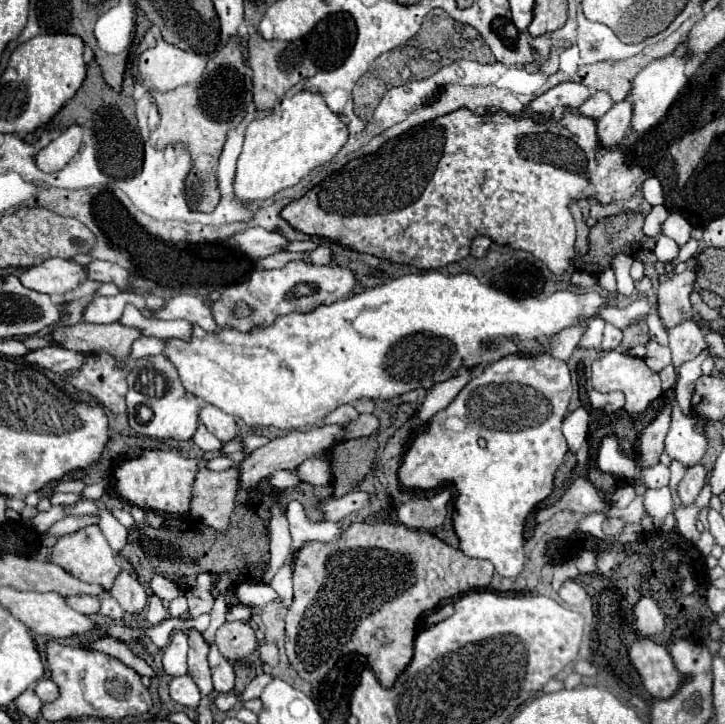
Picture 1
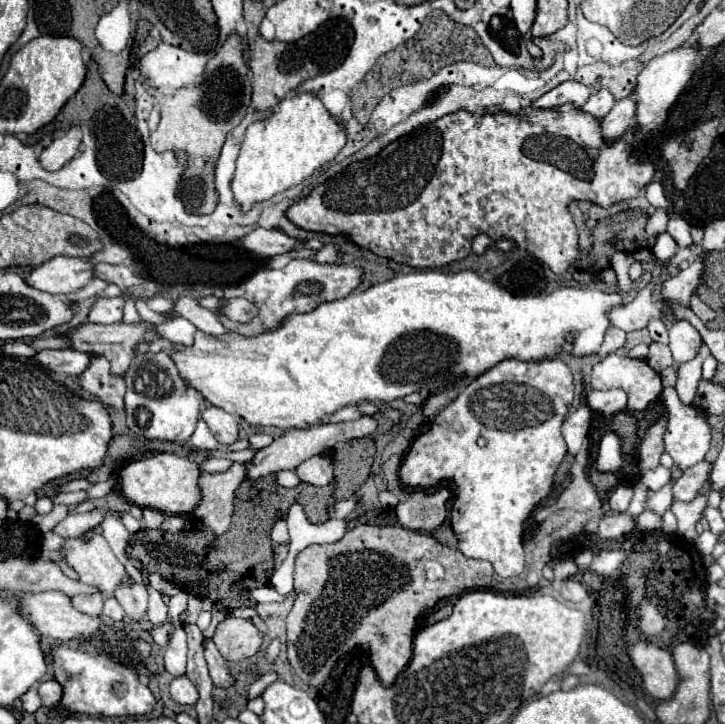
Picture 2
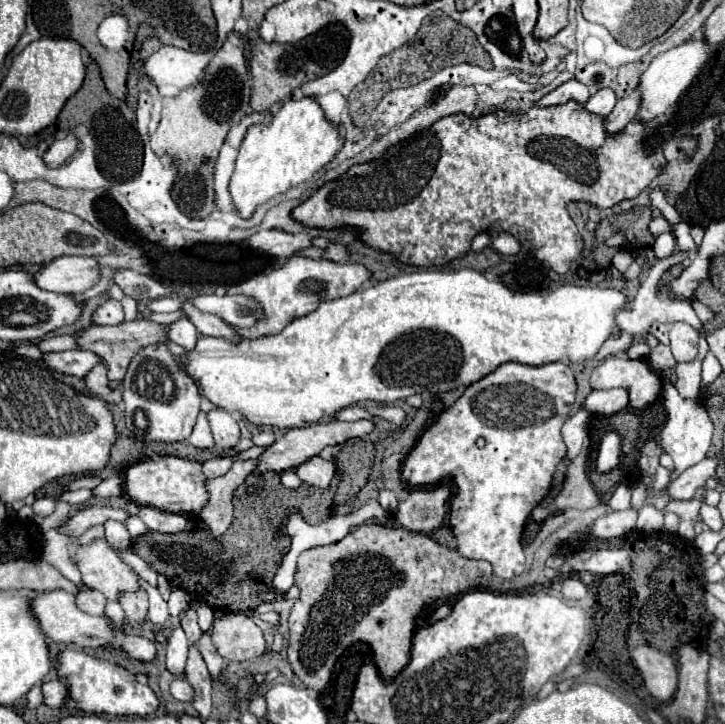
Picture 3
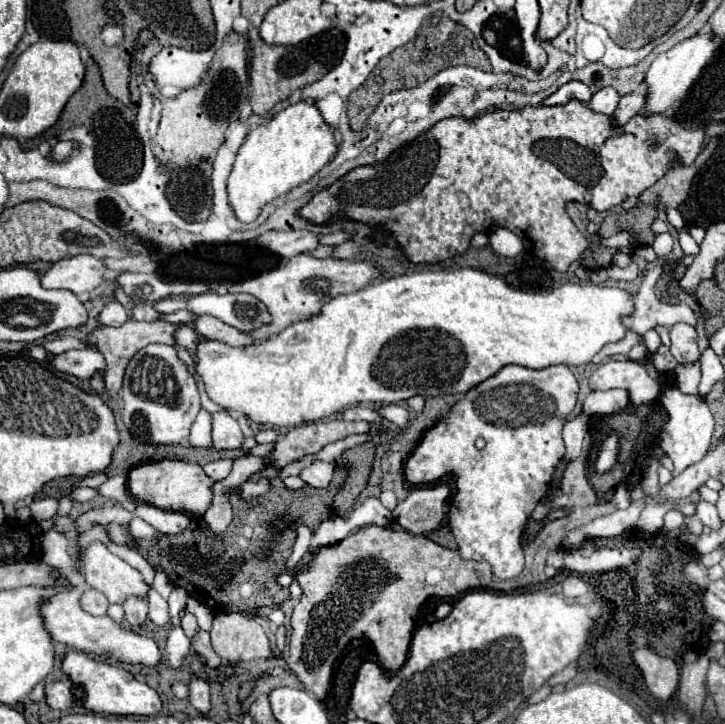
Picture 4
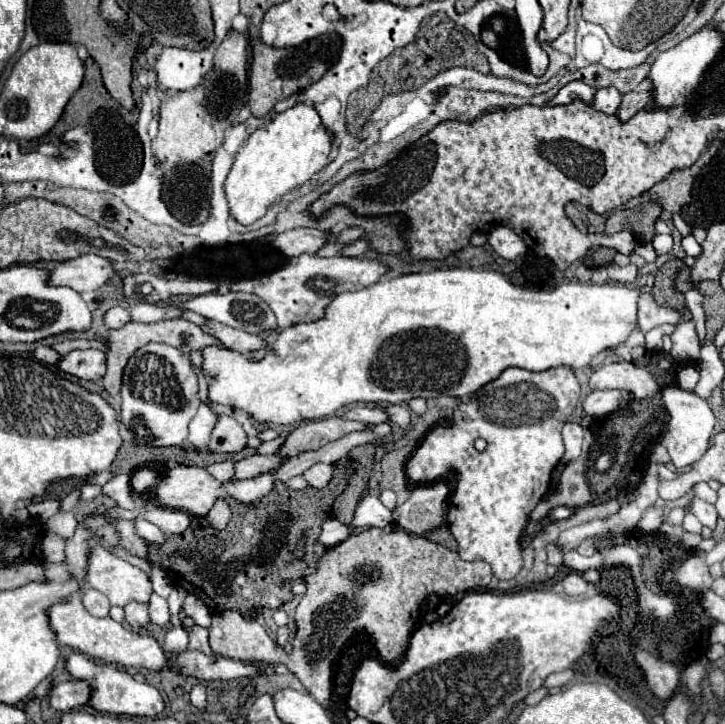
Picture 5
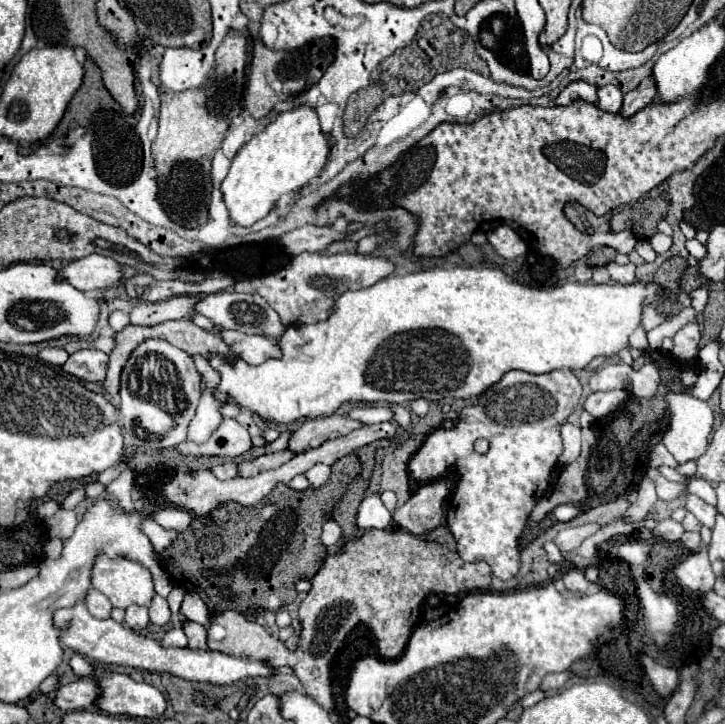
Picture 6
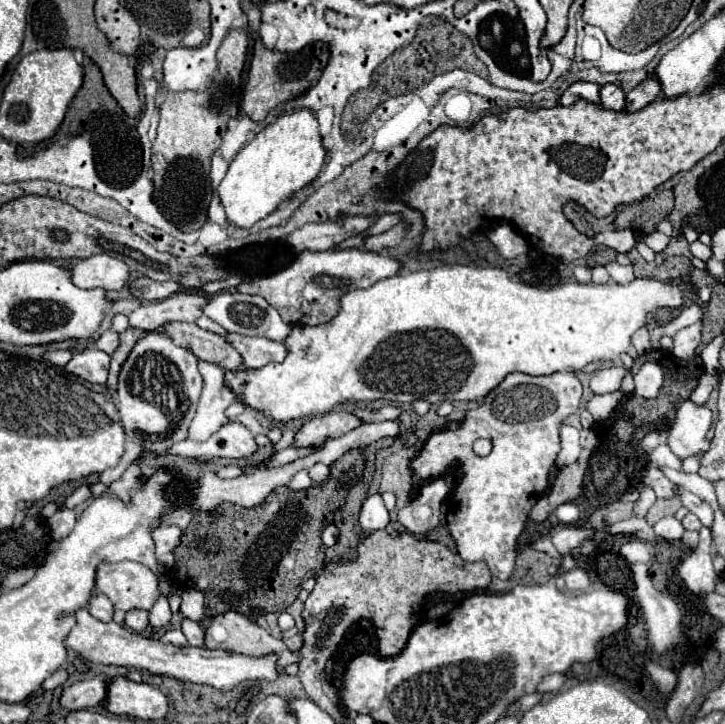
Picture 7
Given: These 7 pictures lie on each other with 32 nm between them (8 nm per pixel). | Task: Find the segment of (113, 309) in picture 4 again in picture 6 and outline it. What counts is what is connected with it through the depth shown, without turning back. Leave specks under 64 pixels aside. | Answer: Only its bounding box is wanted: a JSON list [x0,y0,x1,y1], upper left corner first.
[108,310,128,330]

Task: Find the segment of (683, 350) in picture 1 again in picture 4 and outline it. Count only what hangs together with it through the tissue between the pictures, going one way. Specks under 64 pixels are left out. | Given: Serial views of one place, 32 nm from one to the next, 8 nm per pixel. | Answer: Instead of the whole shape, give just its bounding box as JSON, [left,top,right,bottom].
[670,322,700,362]

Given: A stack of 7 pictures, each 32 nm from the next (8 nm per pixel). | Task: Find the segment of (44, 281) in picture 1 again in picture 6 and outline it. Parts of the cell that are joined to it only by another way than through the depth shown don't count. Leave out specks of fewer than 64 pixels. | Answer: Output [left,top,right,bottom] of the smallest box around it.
[58,254,122,292]

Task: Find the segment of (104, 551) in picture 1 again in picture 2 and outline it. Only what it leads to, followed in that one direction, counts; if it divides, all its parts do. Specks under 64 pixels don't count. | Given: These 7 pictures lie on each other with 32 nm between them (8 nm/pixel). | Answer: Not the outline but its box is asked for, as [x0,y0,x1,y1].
[62,532,126,596]

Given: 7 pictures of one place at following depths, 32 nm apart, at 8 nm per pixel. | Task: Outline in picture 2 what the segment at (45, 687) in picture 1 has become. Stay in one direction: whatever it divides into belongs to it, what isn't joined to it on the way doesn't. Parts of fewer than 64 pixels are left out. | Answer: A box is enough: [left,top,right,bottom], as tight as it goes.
[38,680,62,706]

